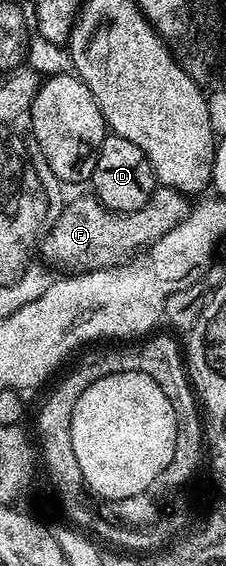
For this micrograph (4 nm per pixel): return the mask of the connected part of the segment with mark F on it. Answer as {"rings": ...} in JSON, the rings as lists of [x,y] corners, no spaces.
{"rings":[[[163,187],[154,190],[152,198],[135,213],[116,213],[107,209],[95,195],[76,197],[73,201],[71,198],[64,208],[59,210],[57,217],[60,218],[57,219],[56,226],[49,235],[47,232],[48,257],[57,261],[64,271],[87,271],[114,265],[129,251],[137,247],[147,247],[162,235],[166,235],[166,231],[182,223],[189,212],[190,201],[185,194],[179,193],[177,189]]]}

